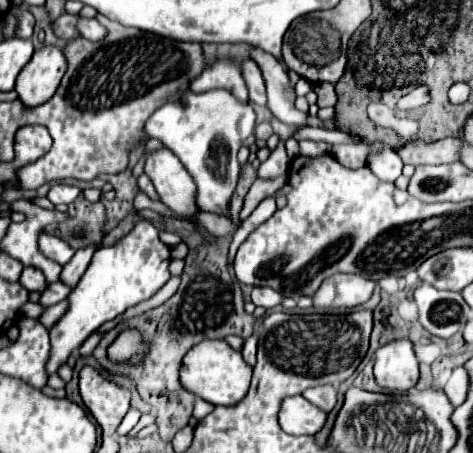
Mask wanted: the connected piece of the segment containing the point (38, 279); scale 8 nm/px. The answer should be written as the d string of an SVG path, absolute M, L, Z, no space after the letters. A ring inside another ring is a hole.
M25 267L23 273L21 273L21 285L27 289L27 291L37 291L37 293L43 293L47 289L47 279L41 271L37 271L35 267Z

